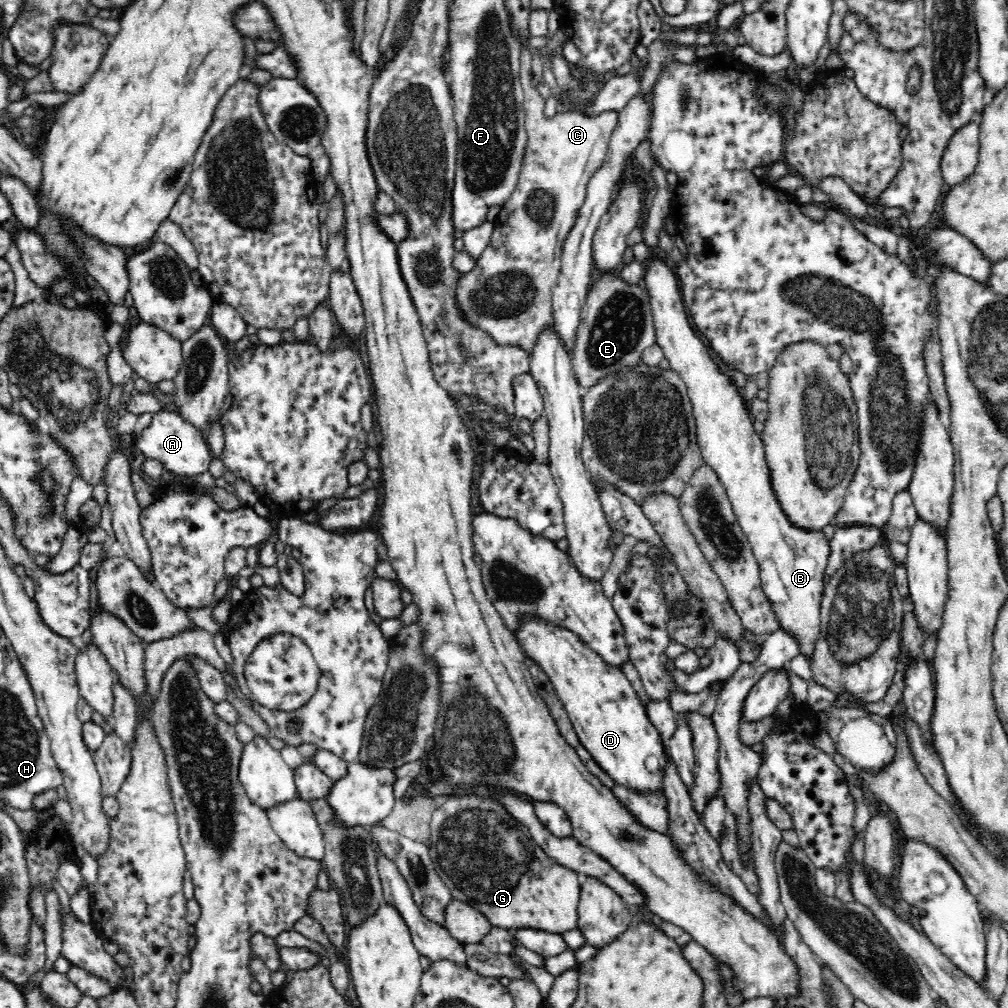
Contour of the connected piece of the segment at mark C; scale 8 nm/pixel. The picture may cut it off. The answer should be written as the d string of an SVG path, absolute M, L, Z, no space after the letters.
M520 48L520 83L525 99L525 129L529 139L524 154L523 172L520 174L516 190L512 192L510 200L502 206L493 222L494 235L490 245L476 260L476 266L460 278L456 290L458 305L468 321L488 331L500 343L506 345L518 343L528 354L535 341L535 334L546 323L552 321L552 287L560 274L564 240L584 202L589 181L604 162L605 150L619 116L616 110L606 110L593 117L572 111L556 113L552 118L547 117L546 101L538 90L532 87L531 61L532 49Z

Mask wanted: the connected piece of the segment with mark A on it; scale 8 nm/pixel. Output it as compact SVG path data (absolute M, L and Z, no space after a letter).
M176 411L154 413L150 424L140 432L139 438L135 438L135 446L146 458L158 460L165 472L188 478L208 471L212 458L204 433Z

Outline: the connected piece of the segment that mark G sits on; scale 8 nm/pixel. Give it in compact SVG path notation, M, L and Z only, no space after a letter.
M466 796L466 798L448 797L446 802L444 802L440 808L435 809L432 813L429 840L429 853L431 854L431 860L436 866L438 875L440 875L440 878L442 878L445 884L449 887L453 898L468 903L472 907L476 907L476 910L479 910L482 914L486 915L486 918L488 918L488 921L490 921L493 926L508 931L532 929L557 935L578 929L578 906L581 895L581 876L576 874L573 870L558 864L556 860L548 857L543 851L543 848L532 838L528 828L520 824L517 820L514 820L512 816L507 814L507 812L505 812L499 804L493 802L493 800L480 800L480 798L476 798L475 796Z

